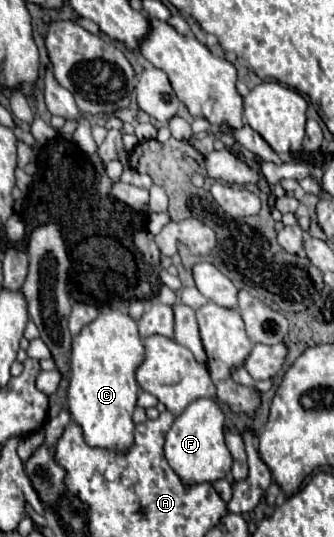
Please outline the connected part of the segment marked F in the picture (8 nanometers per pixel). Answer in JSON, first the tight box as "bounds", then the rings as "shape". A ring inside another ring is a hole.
{"bounds":[164,399,232,483],"shape":[[[196,399],[182,415],[176,417],[174,425],[166,433],[164,457],[184,483],[212,483],[230,473],[232,457],[224,445],[224,413],[216,399]]]}

